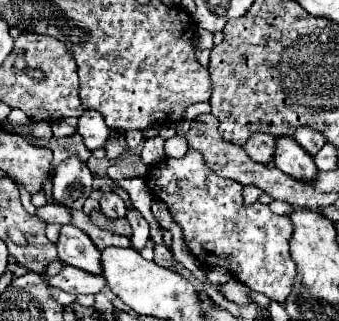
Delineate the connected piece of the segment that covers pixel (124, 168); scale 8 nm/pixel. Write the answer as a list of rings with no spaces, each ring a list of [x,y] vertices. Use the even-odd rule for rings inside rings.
[[[129,153],[125,157],[121,157],[117,163],[113,163],[111,167],[105,169],[105,175],[111,177],[113,181],[119,181],[119,179],[127,179],[127,177],[147,177],[147,171],[149,167],[141,161],[139,155],[135,153]]]

